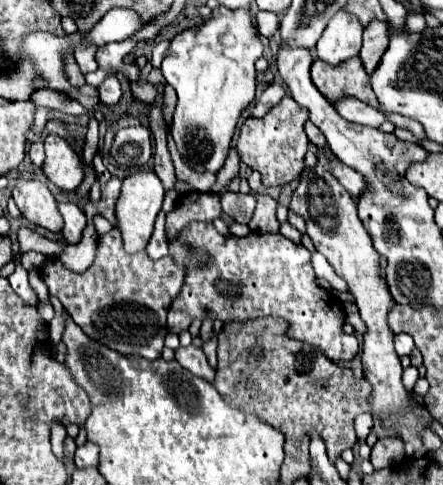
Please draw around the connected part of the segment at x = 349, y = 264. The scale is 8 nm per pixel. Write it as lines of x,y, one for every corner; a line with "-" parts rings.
317,153
319,161
315,169
305,171
299,177
299,185
291,199
291,209
299,213
307,223
307,235
311,237
313,245
321,255
327,257
335,273
347,283
349,293
355,299
359,315
367,327
363,335
363,371
369,383
373,385
371,405
373,413
377,413
387,429
393,429
405,443
405,451
409,457
423,457
427,451
421,443
419,433
427,429
425,419
427,411
419,411
419,407
411,407
411,395
401,383
403,367
399,363
399,355
393,349
393,331
389,329
387,315
393,307
393,297
387,289
387,283
381,279
379,267
379,253
373,249
371,237
365,231
359,215
357,205
351,195
339,185
339,181
327,171
327,161

